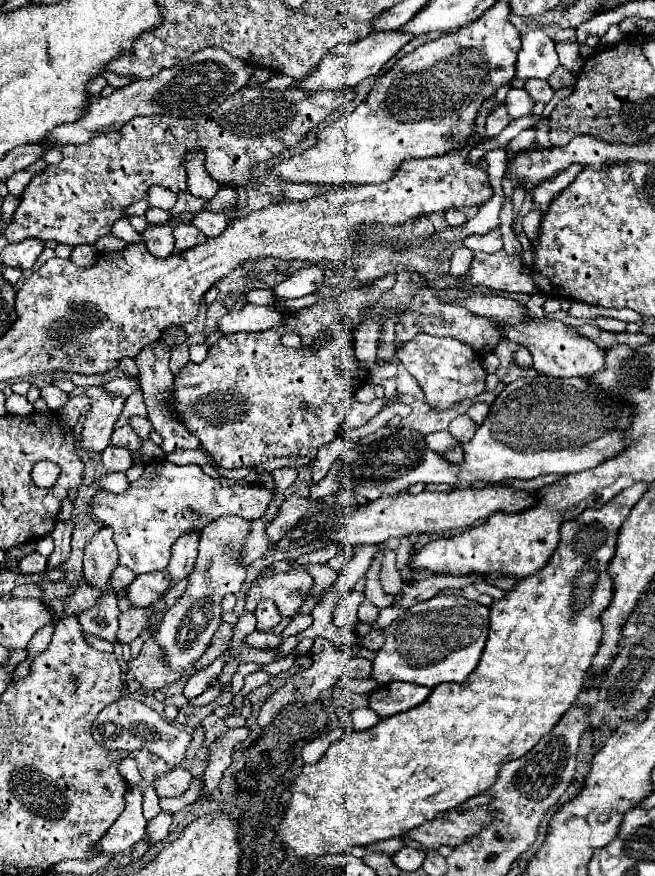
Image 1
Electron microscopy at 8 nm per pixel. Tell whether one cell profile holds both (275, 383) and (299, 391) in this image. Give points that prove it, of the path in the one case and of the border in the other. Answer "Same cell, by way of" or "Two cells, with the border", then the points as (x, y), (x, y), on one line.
Same cell, by way of (287, 388)

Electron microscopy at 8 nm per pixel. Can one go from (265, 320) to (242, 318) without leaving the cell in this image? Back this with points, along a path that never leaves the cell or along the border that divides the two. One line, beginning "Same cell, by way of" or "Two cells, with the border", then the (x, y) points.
Same cell, by way of (254, 316)

